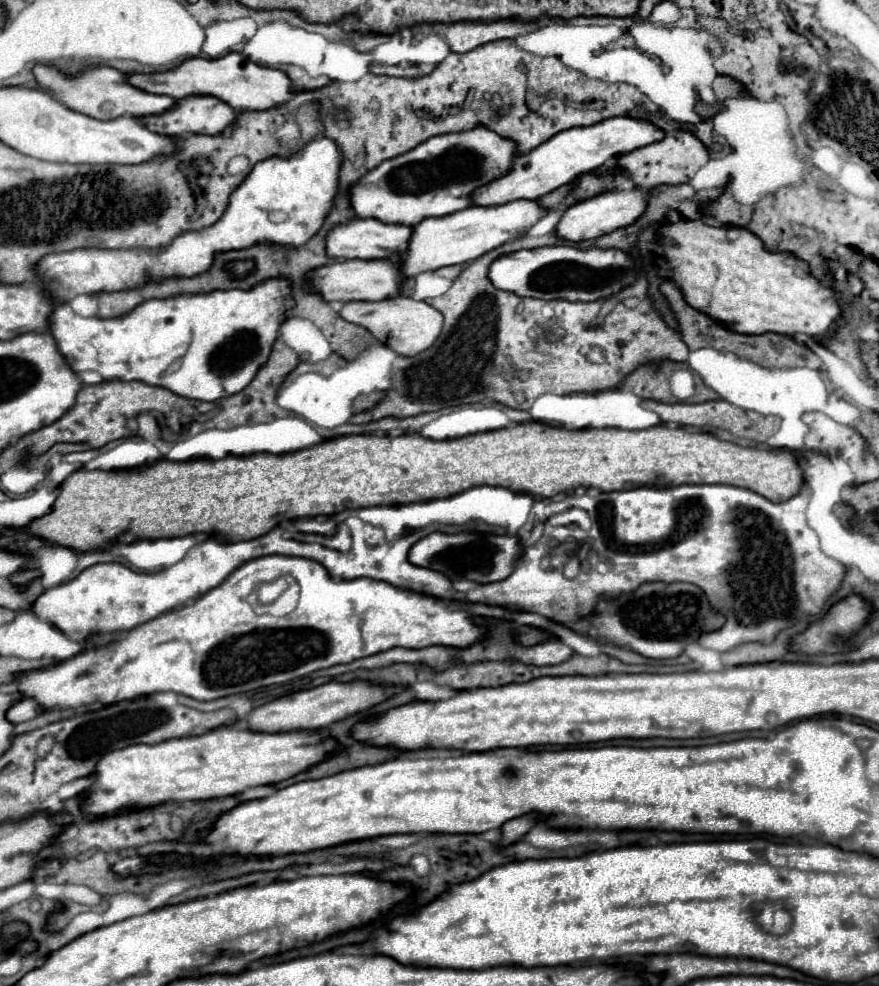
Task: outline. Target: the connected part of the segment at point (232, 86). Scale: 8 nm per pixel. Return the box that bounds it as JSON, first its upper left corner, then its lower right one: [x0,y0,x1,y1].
[128,53,296,111]

